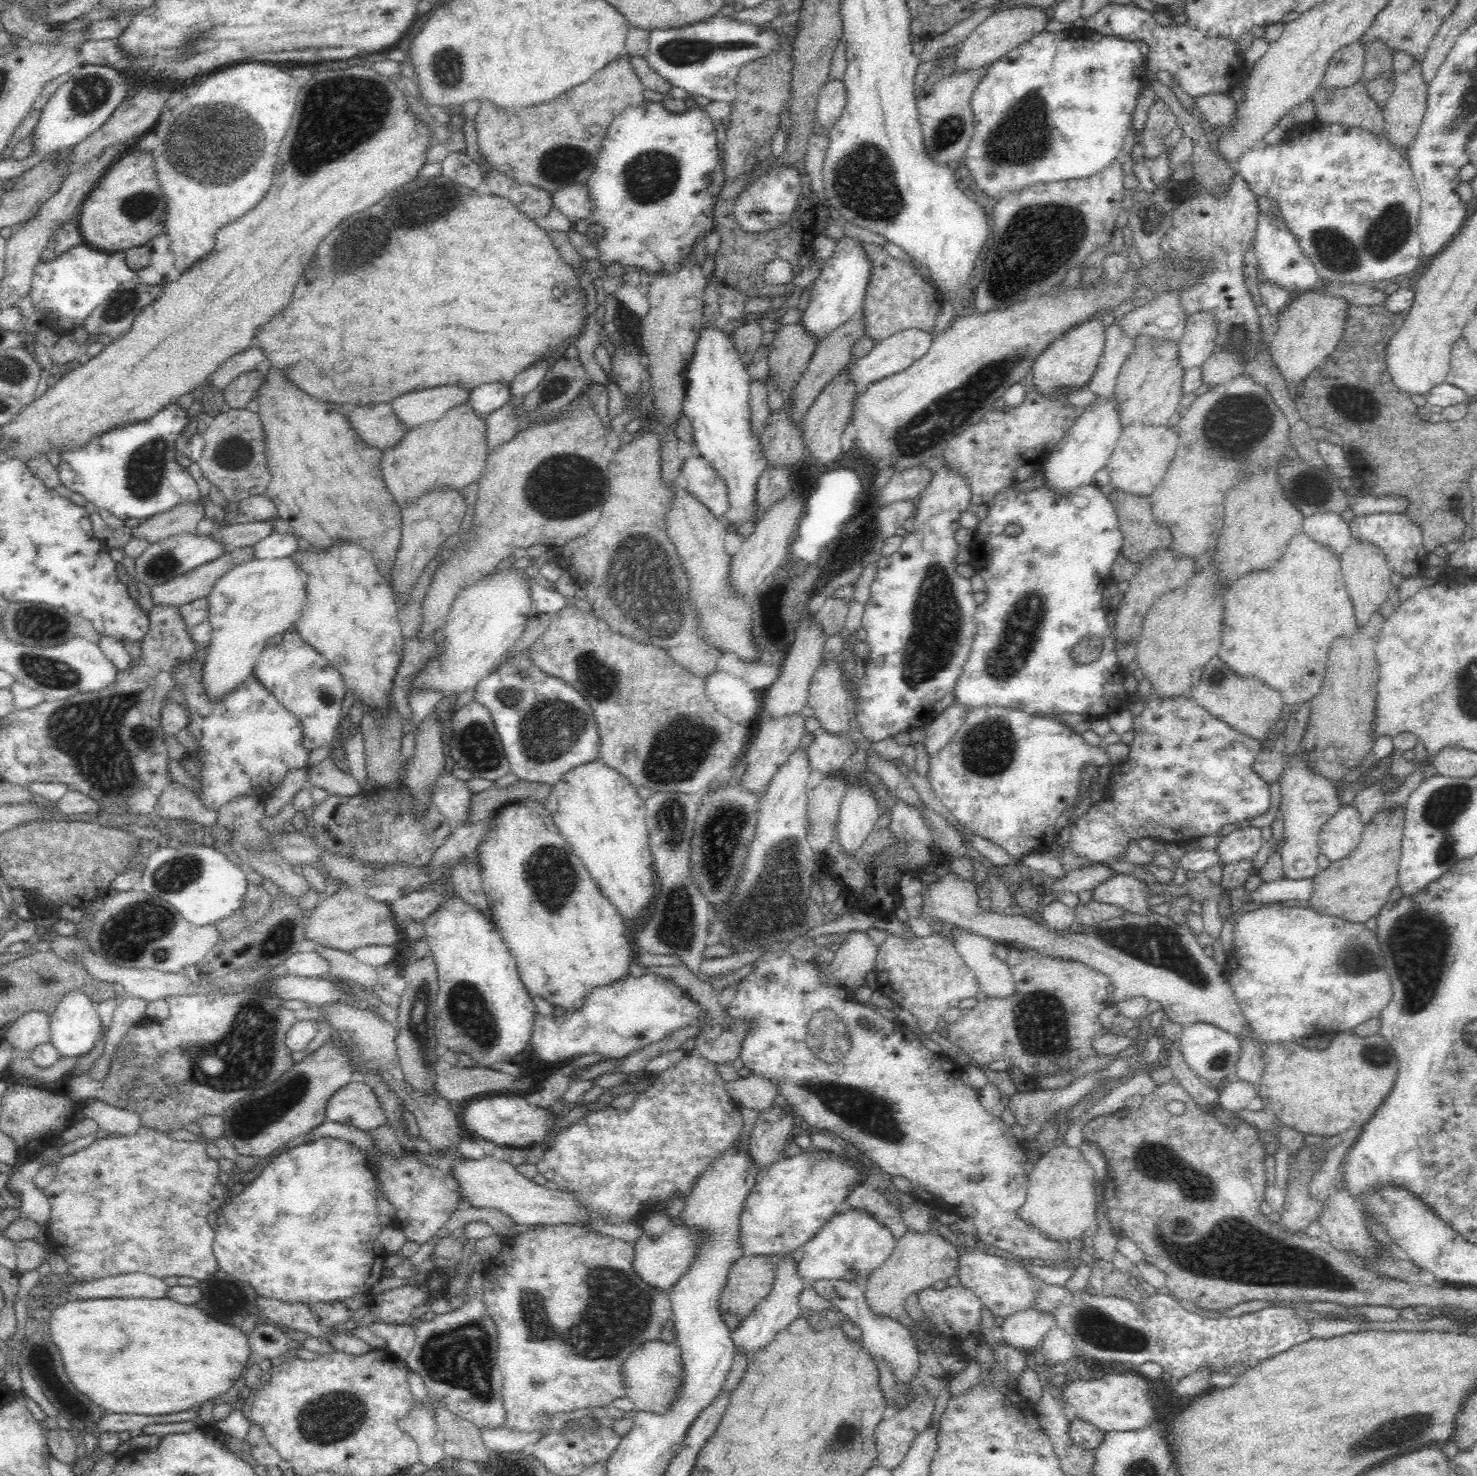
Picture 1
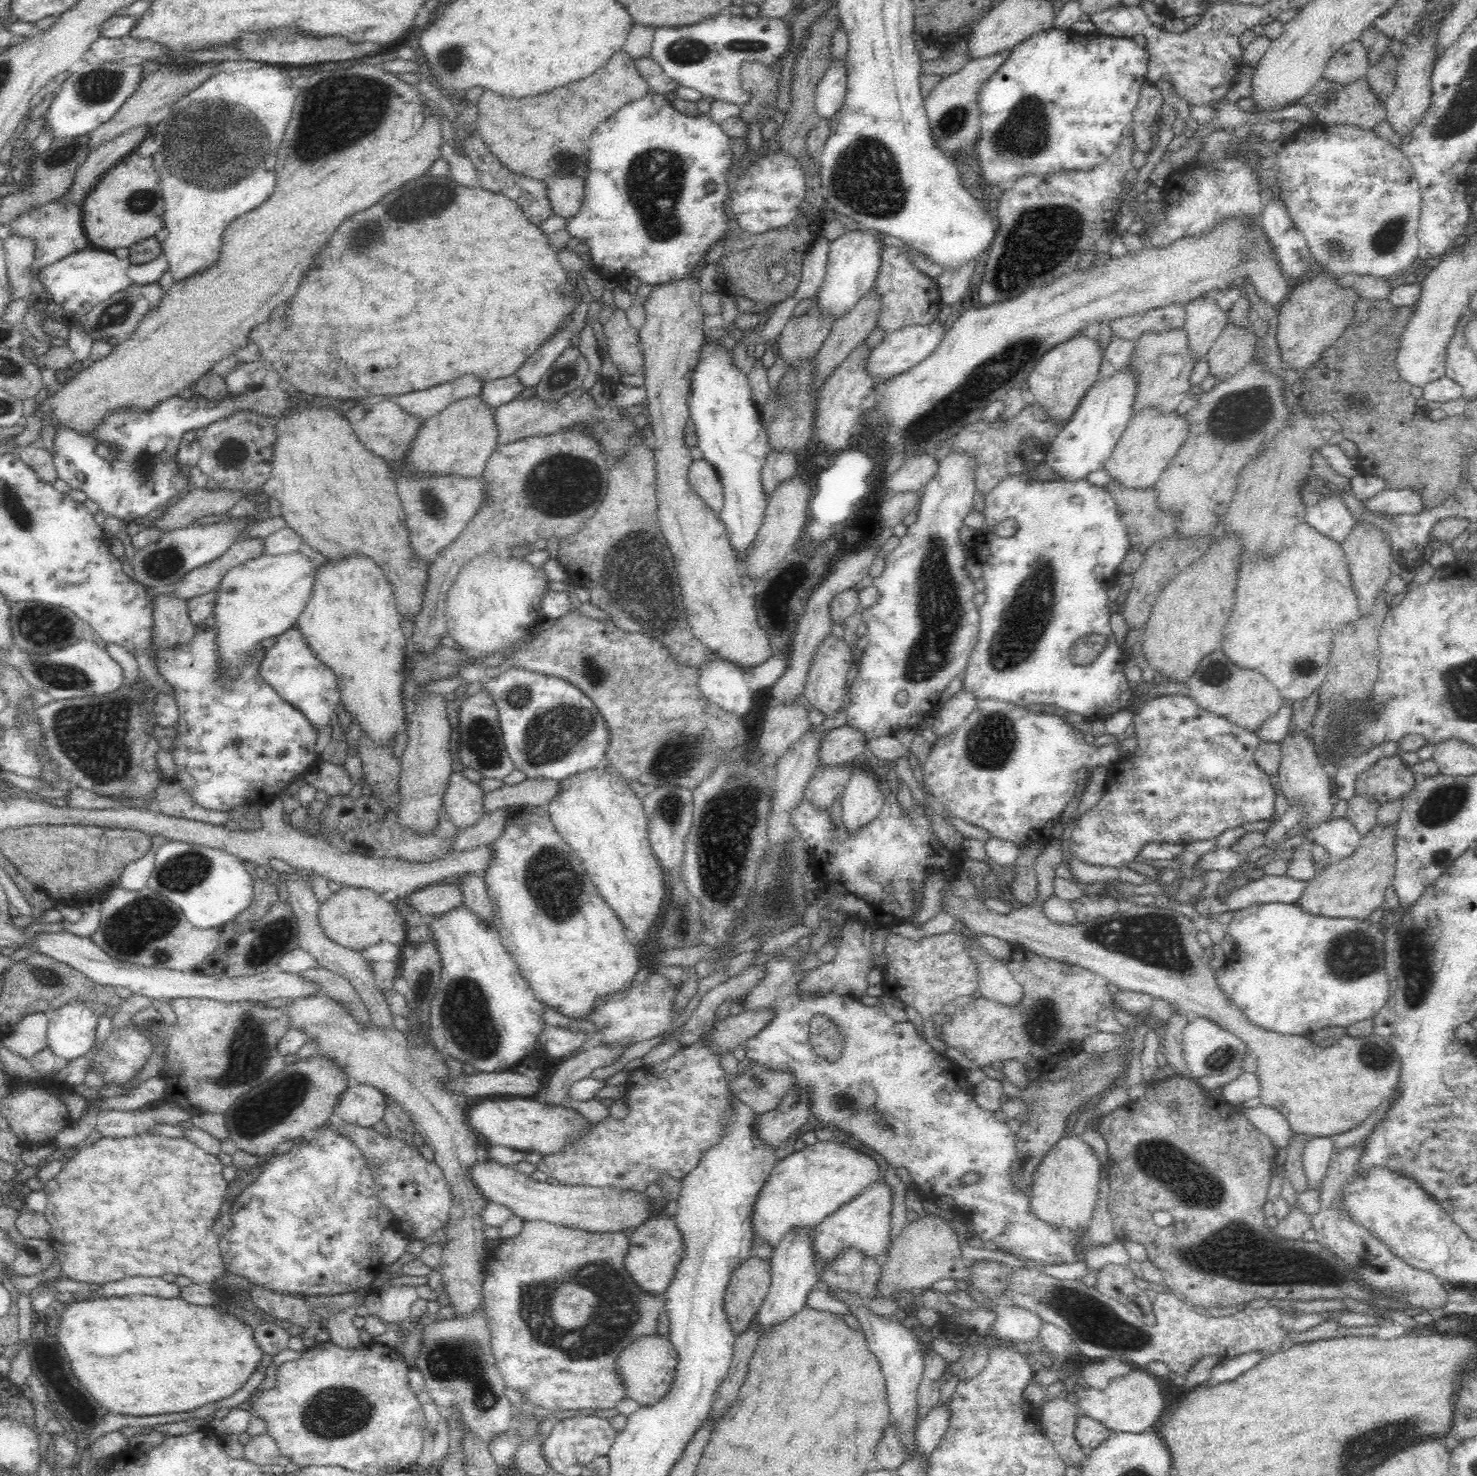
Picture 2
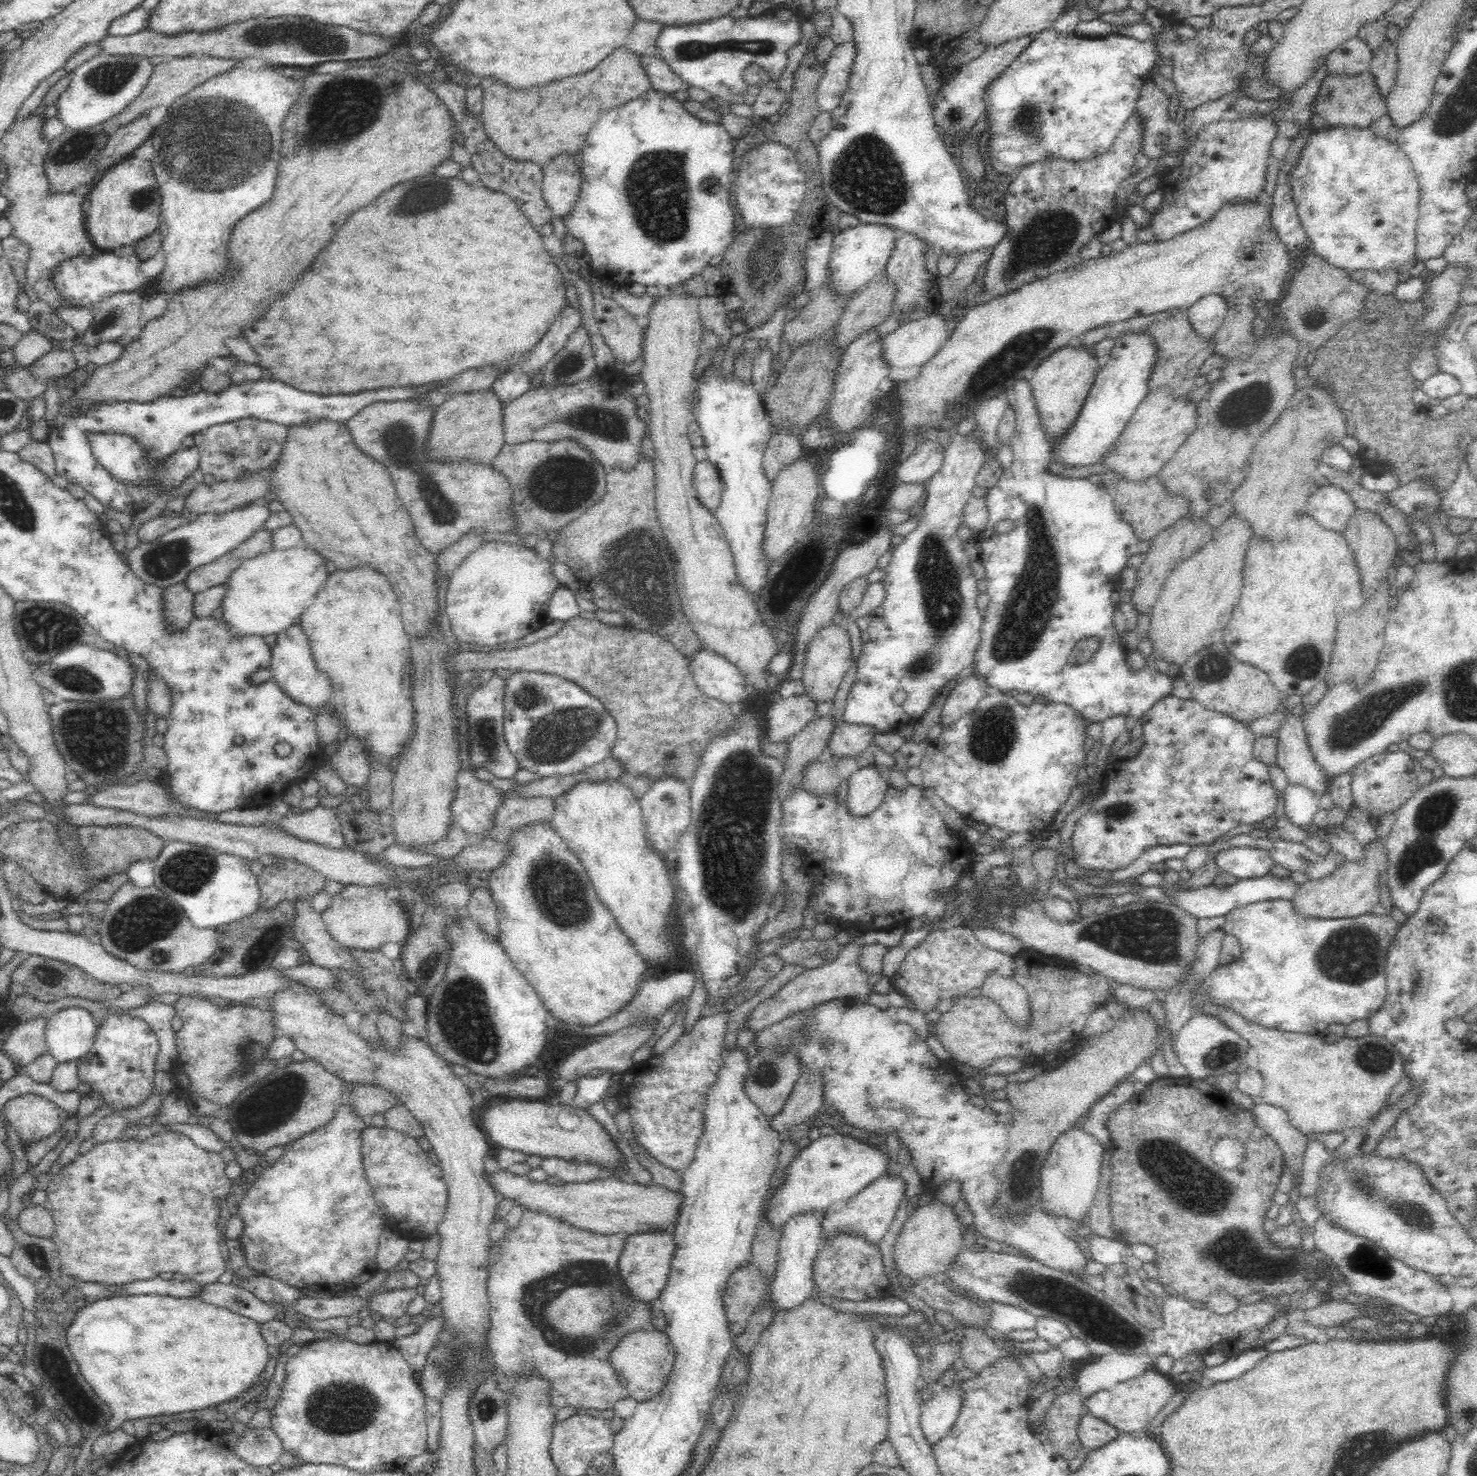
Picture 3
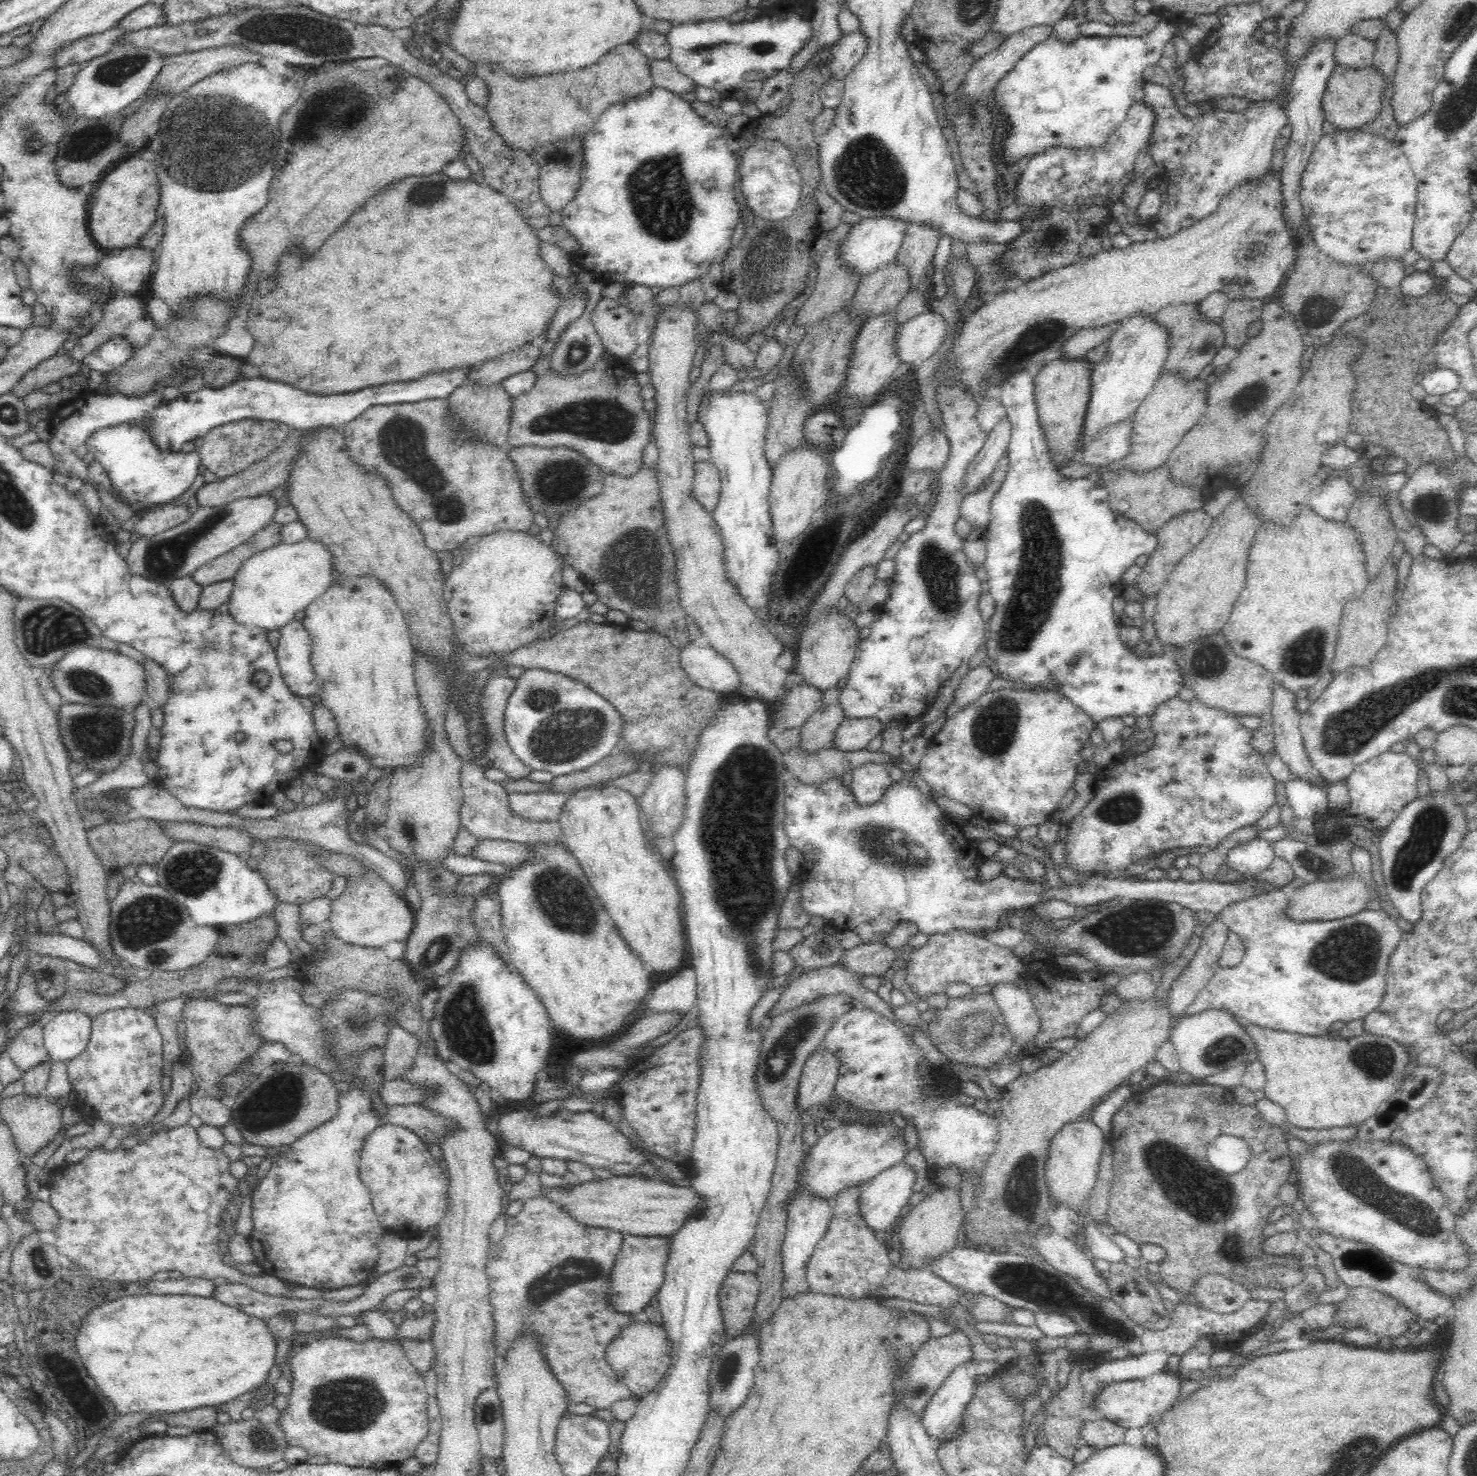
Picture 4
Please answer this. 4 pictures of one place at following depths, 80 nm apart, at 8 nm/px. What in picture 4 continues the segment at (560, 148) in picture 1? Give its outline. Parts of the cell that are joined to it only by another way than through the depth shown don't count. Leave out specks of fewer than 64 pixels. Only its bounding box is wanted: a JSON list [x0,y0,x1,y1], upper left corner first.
[476,43,653,153]

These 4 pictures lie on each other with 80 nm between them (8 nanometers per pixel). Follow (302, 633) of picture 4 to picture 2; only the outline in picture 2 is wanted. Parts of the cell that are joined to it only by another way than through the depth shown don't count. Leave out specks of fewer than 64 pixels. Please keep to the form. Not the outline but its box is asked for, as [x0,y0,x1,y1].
[259,626,340,731]

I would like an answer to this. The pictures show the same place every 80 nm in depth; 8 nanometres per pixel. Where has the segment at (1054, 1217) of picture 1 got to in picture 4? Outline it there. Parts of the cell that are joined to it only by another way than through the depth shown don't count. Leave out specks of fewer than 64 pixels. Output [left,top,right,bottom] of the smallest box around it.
[1045,1114,1105,1213]

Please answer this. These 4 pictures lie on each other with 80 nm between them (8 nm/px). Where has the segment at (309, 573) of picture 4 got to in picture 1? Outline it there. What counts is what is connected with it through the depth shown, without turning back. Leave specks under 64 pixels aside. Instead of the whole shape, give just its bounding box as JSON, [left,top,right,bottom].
[201,557,306,700]

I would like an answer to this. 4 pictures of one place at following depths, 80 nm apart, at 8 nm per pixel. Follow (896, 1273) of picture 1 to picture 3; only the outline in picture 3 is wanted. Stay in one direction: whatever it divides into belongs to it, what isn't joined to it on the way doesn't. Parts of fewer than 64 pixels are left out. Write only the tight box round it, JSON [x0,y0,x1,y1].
[893,1199,969,1283]

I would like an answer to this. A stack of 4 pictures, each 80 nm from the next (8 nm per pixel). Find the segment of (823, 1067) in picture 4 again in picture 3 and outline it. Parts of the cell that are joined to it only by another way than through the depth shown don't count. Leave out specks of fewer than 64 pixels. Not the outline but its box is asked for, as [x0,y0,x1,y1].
[769,1072,823,1138]

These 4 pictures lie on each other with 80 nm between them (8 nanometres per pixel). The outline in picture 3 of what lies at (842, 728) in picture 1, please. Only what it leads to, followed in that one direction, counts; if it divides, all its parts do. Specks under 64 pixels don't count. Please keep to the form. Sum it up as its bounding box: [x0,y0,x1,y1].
[803,622,853,702]

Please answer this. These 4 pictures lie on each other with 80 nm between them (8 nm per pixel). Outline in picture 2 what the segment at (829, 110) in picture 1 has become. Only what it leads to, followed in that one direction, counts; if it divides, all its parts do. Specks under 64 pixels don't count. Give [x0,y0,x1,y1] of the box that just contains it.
[815,60,846,120]

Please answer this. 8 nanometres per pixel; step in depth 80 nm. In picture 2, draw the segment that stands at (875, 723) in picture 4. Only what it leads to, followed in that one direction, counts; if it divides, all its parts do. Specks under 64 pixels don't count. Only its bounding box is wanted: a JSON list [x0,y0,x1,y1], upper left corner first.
[818,725,867,767]

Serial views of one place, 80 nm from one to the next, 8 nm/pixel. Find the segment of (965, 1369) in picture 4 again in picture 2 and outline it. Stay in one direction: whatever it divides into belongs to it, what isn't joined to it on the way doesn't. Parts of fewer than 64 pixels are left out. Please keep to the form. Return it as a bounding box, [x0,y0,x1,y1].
[915,1400,949,1456]

